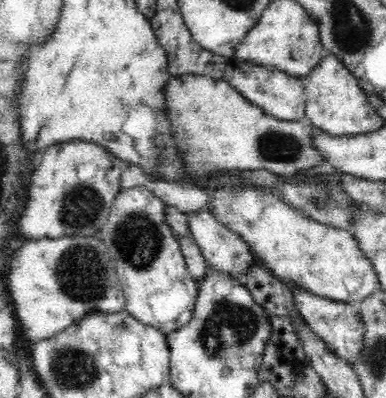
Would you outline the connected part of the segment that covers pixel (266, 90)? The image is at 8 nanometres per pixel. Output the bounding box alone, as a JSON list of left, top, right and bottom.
[222,67,306,121]

